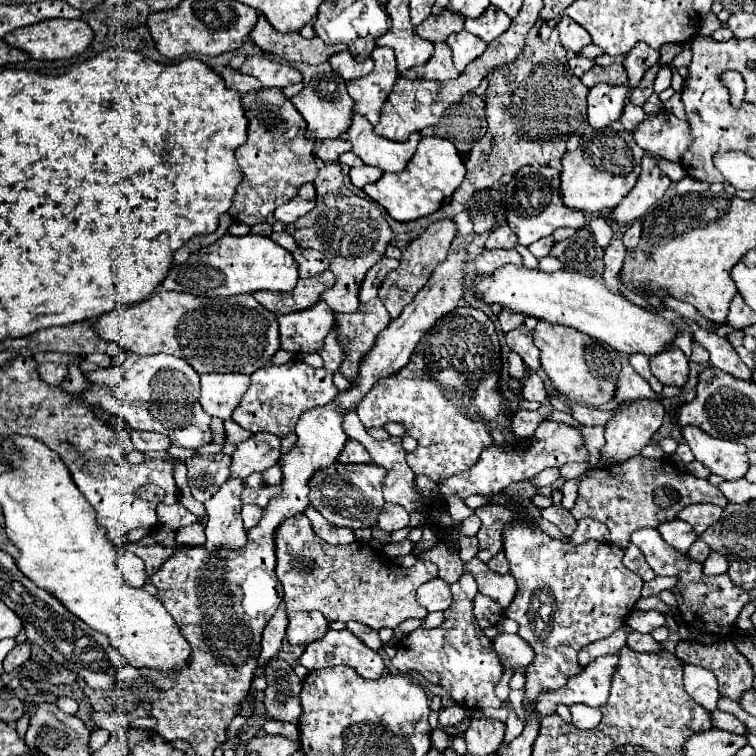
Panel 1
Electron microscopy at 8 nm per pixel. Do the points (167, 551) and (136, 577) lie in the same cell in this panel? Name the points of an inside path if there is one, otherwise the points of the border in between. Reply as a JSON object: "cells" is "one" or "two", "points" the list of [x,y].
{"cells":"two","points":[[124,551],[131,551],[133,552],[133,554],[137,554],[137,556],[140,556],[143,559],[145,570],[149,578]]}

